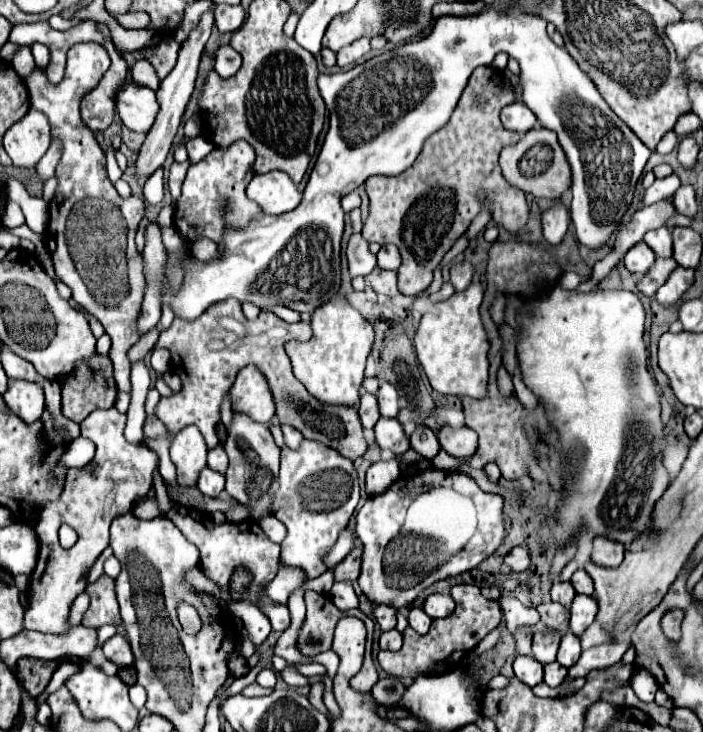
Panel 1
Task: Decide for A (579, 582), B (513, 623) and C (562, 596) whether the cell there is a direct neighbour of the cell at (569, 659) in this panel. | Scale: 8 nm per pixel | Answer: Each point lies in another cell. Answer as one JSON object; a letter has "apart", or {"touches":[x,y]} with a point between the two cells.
{"A":"apart","B":"apart","C":"apart"}

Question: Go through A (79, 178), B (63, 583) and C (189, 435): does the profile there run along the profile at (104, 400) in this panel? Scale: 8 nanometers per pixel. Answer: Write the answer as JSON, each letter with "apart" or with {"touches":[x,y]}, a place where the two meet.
{"A":{"touches":[112,372]},"B":{"touches":[94,410]},"C":"apart"}

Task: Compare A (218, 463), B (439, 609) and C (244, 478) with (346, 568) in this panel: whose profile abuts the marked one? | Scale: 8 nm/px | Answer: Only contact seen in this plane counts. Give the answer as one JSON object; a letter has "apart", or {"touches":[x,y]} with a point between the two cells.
{"A":"apart","B":"apart","C":"apart"}

